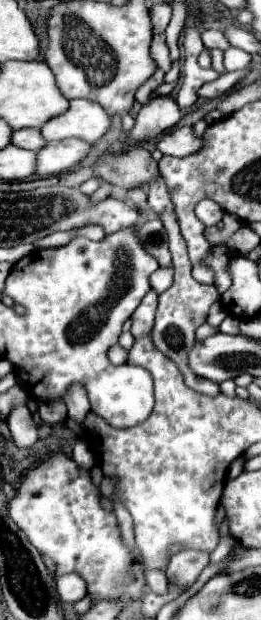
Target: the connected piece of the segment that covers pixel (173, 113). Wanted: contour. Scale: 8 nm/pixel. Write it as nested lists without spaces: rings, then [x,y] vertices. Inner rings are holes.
[[[171,94],[151,98],[137,114],[135,126],[129,132],[127,144],[141,144],[149,138],[157,138],[181,120],[181,108]]]

